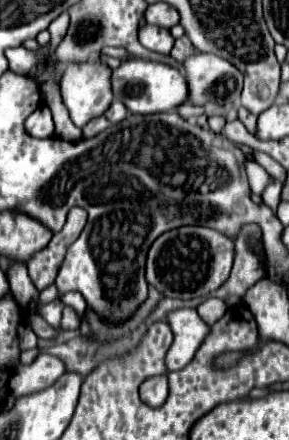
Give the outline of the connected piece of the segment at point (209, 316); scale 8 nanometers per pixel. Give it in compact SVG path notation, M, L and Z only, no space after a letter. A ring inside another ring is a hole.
M210 297L198 305L198 315L208 325L214 325L224 313L226 313L226 303L224 303L224 299L218 299L218 297Z

